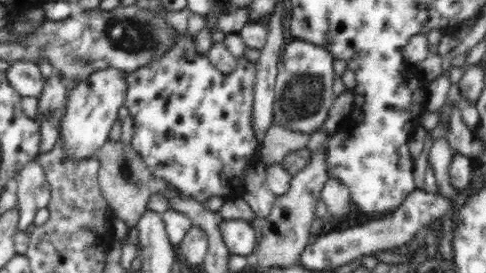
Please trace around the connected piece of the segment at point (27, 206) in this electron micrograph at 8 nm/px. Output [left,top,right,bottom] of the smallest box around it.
[16,160,51,231]

